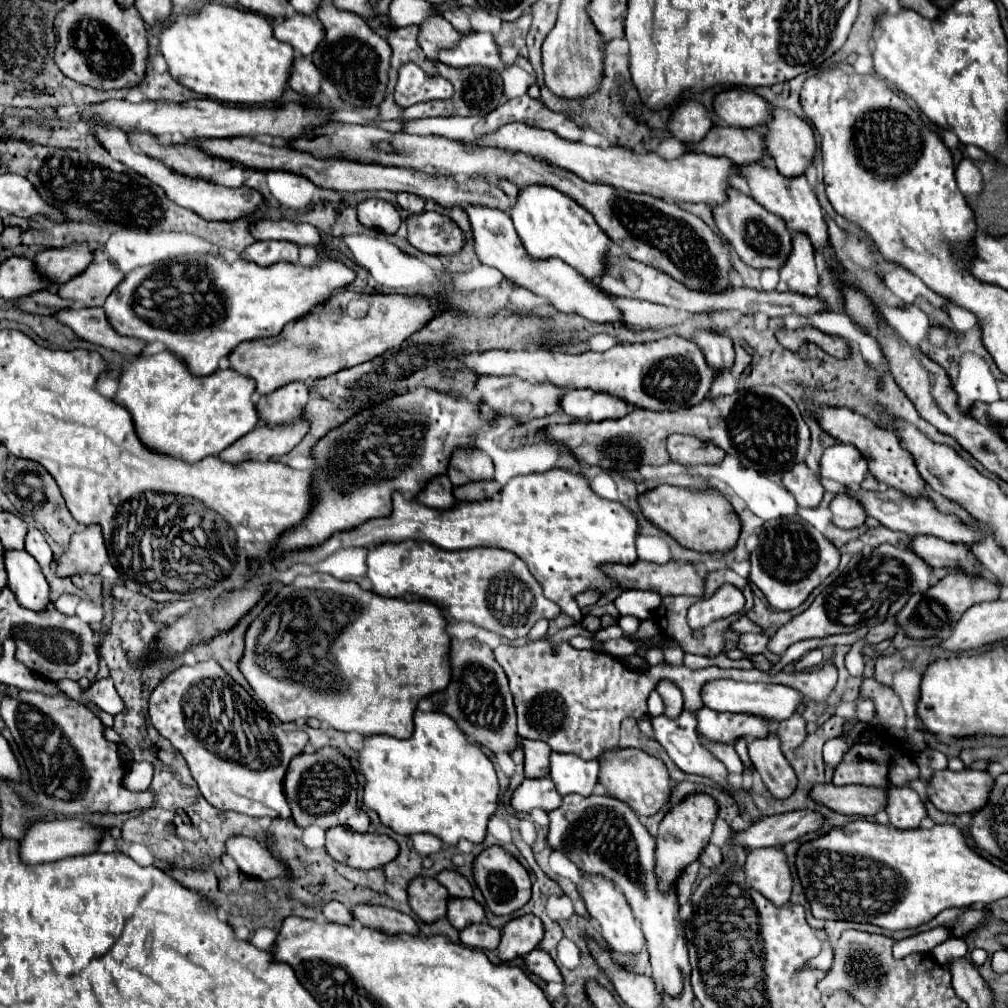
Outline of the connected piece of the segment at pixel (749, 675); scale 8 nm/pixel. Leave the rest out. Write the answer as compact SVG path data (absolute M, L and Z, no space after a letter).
M549 640L525 644L521 648L501 644L493 650L495 660L503 666L509 688L517 708L517 734L529 740L541 740L555 752L577 754L583 760L595 760L603 750L619 746L619 724L623 718L641 718L647 714L647 696L655 684L663 678L675 680L685 698L685 708L697 712L703 704L697 702L697 694L709 680L737 680L737 682L777 682L799 688L813 702L825 702L837 684L837 668L829 662L819 672L779 672L769 676L763 670L723 670L709 666L703 670L689 670L685 666L671 666L661 662L649 668L645 674L637 674L609 654L597 654L593 650L577 650L571 644L559 644L559 652L553 654Z

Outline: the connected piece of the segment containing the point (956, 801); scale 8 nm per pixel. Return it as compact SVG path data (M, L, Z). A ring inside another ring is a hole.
M965 768L961 772L939 770L935 772L927 786L933 790L929 800L937 810L949 814L977 812L981 804L987 802L993 778L987 772Z

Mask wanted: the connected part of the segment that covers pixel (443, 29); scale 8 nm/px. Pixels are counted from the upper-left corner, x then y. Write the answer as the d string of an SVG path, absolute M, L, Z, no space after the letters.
M431 16L419 28L419 46L433 62L439 60L439 52L443 48L455 48L461 40L461 34L441 16Z

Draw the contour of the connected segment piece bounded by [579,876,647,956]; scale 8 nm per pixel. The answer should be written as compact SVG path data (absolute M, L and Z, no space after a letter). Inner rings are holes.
M587 876L587 880L591 880L595 884L595 890L593 892L585 892L581 886L579 886L579 892L581 896L585 898L585 904L587 904L587 912L601 924L601 934L603 938L607 940L607 944L611 946L611 950L615 952L623 952L623 954L629 954L629 956L637 956L639 952L645 950L645 936L641 932L641 924L637 924L625 896L615 888L615 884L603 876Z

